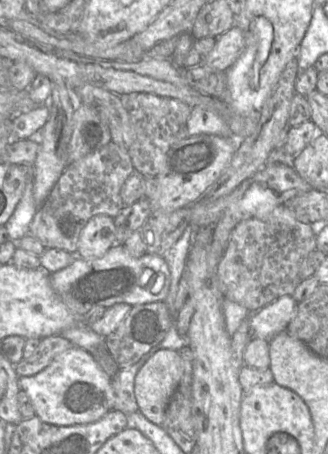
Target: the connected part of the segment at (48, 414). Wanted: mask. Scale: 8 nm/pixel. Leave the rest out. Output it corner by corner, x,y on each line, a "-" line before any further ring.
76,346
57,355
39,373
18,377
18,384
30,399
36,417
47,424
70,426
92,423
113,409
111,379
88,351

